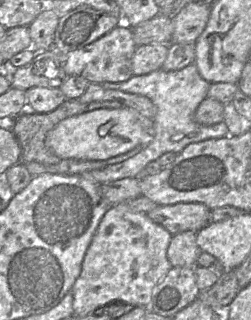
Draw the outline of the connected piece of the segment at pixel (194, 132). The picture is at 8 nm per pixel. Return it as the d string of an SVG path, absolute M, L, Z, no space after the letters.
M195 64L176 71L159 69L147 75L133 75L123 82L102 83L102 86L106 89L145 96L154 103L157 110L157 114L153 119L154 137L137 155L123 162L83 173L81 176L99 184L123 178L139 177L148 163L158 160L166 152L178 154L189 144L227 137L228 128L224 121L211 126L204 126L198 124L194 119L198 106L207 98L210 85L208 81L201 77Z

